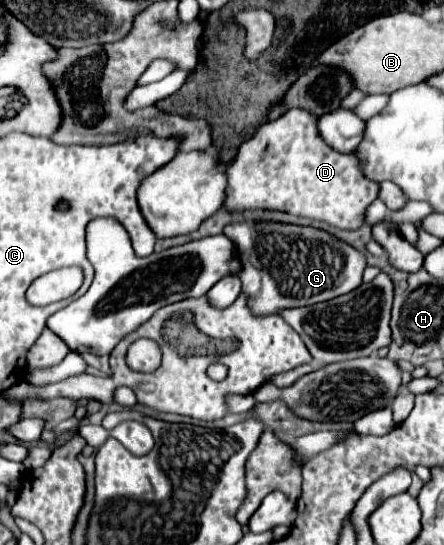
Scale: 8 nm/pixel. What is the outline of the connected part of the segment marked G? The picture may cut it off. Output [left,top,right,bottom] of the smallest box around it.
[225,222,365,314]

